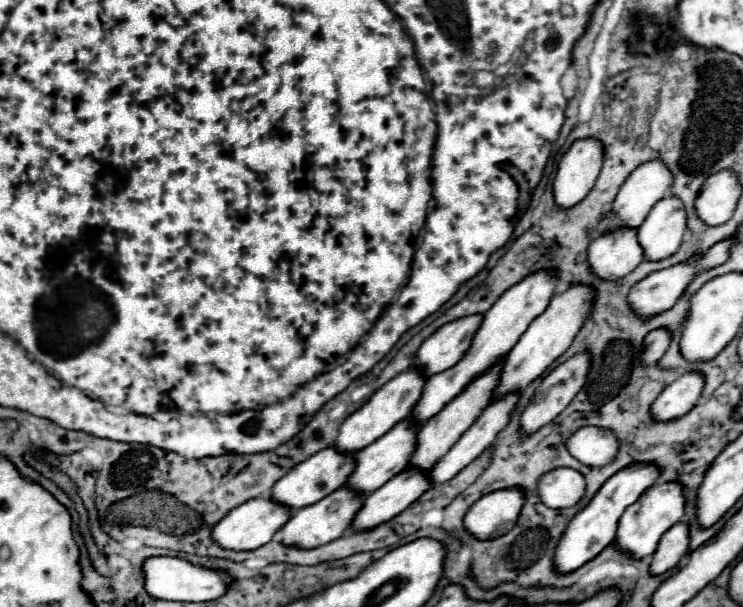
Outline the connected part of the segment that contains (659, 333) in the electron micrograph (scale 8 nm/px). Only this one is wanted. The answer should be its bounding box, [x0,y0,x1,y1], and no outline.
[642,327,672,365]

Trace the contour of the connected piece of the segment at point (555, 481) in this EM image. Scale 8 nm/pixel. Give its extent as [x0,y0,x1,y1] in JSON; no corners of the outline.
[538,467,586,509]

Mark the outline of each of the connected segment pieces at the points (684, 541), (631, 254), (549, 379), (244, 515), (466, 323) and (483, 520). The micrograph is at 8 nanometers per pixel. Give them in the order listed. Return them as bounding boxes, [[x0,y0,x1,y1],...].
[[650,523,690,575],[588,227,644,279],[522,353,592,433],[212,497,292,551],[416,315,484,375],[466,487,526,539]]

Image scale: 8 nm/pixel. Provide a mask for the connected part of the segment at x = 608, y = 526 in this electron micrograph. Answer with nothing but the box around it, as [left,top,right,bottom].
[554,463,662,573]

